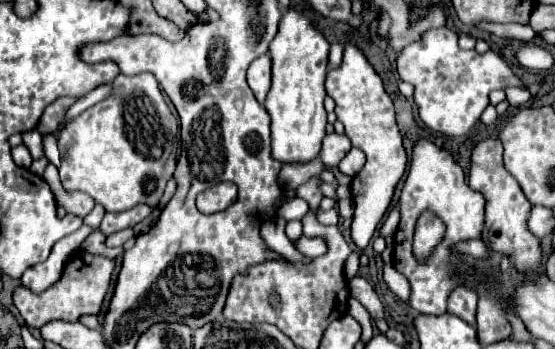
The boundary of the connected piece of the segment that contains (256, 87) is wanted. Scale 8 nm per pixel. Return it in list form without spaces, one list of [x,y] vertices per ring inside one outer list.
[[[262,55],[252,61],[248,71],[248,85],[254,91],[258,101],[264,101],[270,91],[270,55]]]

